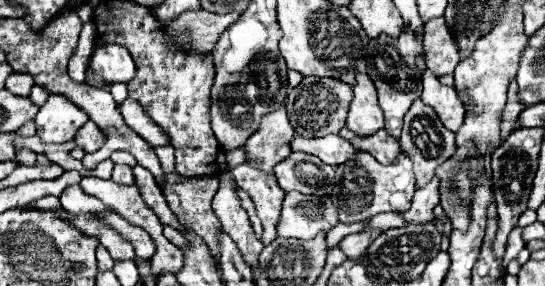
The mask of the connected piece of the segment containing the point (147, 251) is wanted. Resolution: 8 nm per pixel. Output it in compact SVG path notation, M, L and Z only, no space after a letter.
M102 214L106 220L108 220L108 224L118 232L122 232L122 236L124 238L128 238L132 244L134 244L134 248L136 248L136 254L138 254L138 258L150 258L156 250L156 246L154 246L154 240L150 240L150 236L140 228L140 226L134 226L134 224L128 224L126 220L122 220L122 216L116 216L116 214Z

